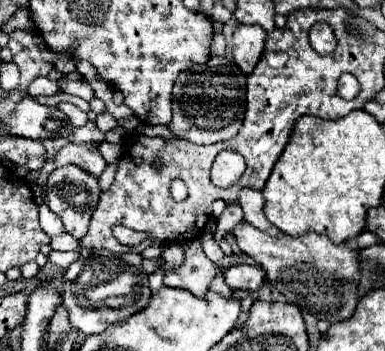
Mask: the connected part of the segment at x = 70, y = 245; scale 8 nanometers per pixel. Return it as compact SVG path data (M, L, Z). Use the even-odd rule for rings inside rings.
M64 233L64 235L52 237L50 247L58 249L58 251L76 251L80 247L80 241L76 241L74 237L70 237L70 233Z

